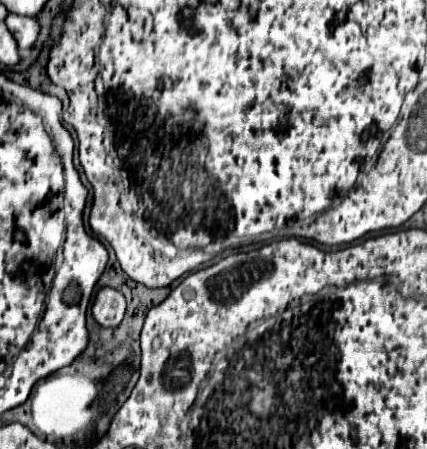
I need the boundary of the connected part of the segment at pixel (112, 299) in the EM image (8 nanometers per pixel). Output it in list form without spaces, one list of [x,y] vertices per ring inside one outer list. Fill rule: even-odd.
[[[103,288],[93,300],[93,318],[103,328],[117,328],[125,316],[125,298],[113,288]]]

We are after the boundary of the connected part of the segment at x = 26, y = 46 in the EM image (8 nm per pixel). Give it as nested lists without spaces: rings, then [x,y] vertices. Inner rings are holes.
[[[9,14],[7,20],[5,20],[7,28],[11,30],[11,34],[15,36],[17,44],[19,44],[19,50],[23,52],[29,52],[37,38],[39,38],[39,32],[41,32],[41,26],[35,18],[27,18],[27,16],[17,16],[17,14]]]

